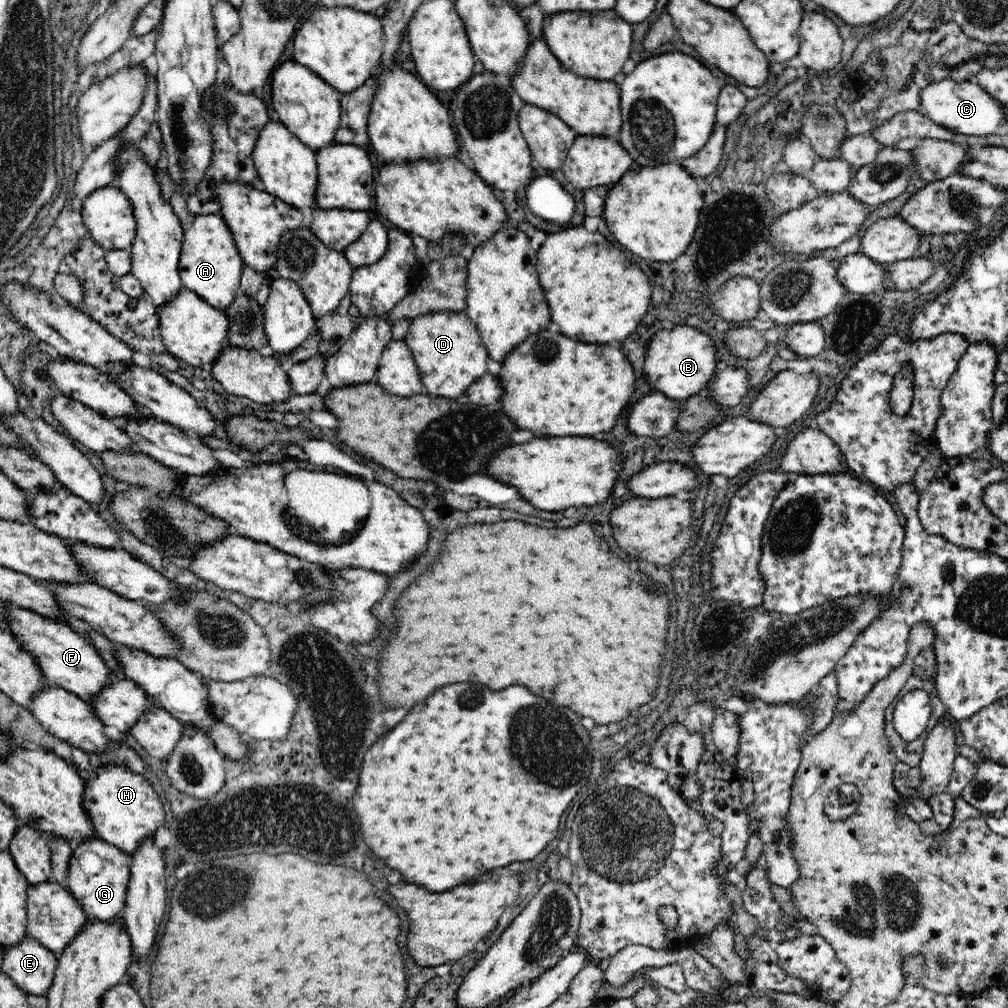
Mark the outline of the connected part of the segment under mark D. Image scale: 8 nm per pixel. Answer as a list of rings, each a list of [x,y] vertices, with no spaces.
[[[440,311],[436,314],[420,315],[410,320],[410,325],[403,338],[412,352],[422,384],[430,394],[456,398],[466,394],[472,382],[484,376],[488,352],[476,330],[476,326],[465,312]]]

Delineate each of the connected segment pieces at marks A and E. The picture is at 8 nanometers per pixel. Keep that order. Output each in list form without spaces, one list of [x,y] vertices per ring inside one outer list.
[[[220,214],[196,215],[183,235],[179,259],[183,287],[198,294],[213,308],[226,309],[238,294],[242,270],[245,270],[230,229]]]
[[[26,936],[14,946],[4,946],[1,971],[6,973],[27,995],[47,996],[58,954]]]

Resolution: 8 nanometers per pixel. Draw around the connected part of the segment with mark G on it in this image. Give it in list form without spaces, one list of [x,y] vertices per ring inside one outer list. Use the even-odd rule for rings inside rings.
[[[97,836],[83,839],[78,844],[68,862],[66,887],[89,919],[97,918],[98,922],[111,922],[112,919],[123,918],[126,888],[130,882],[130,862],[130,855]]]

